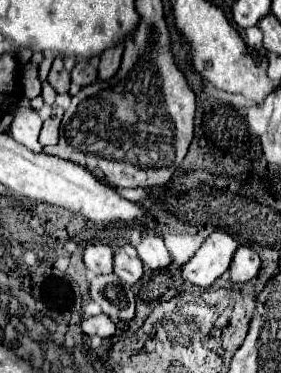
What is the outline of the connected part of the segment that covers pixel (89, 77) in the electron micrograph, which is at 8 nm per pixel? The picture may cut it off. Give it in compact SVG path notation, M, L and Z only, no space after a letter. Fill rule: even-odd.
M81 61L73 67L71 71L71 81L79 87L85 87L85 85L91 85L93 81L97 79L97 67L89 61Z

